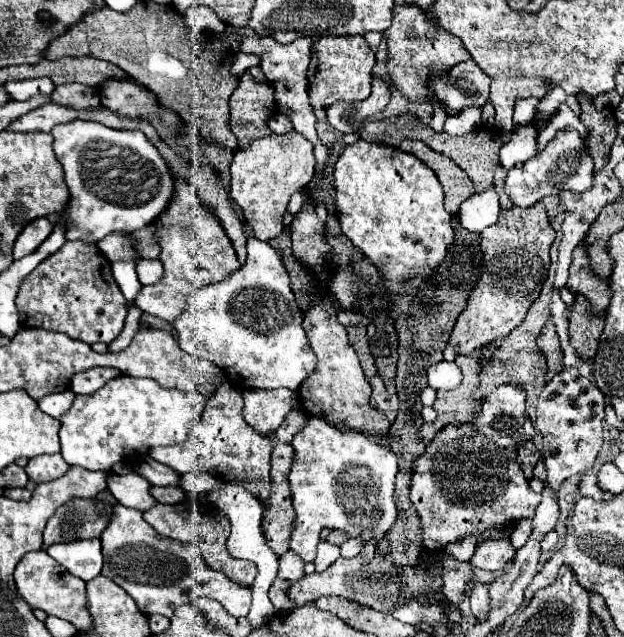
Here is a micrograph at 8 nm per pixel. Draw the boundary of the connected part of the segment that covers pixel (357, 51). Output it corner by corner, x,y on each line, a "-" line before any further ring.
360,35
320,37
312,45
312,61
308,69
308,91
312,107
328,107
340,99
362,101
370,95
370,71
376,63
374,51

